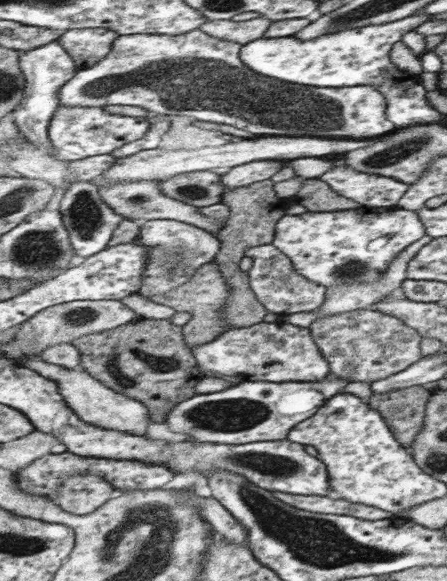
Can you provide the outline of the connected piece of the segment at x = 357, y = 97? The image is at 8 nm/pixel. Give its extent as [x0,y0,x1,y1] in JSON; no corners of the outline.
[61,29,394,138]

